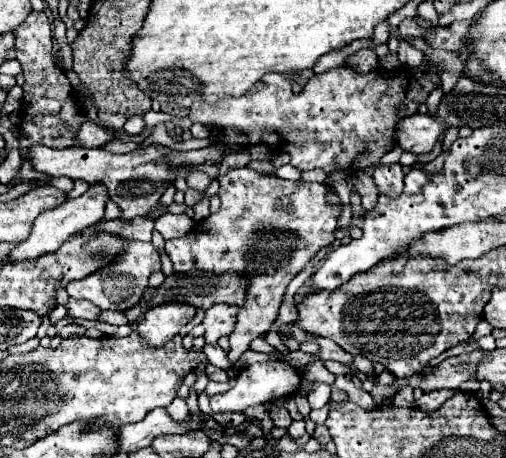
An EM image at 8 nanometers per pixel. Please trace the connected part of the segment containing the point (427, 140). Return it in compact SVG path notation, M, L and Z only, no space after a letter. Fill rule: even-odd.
M413 114L399 120L397 124L397 144L405 152L427 154L435 146L437 138L443 134L443 122L427 114Z

